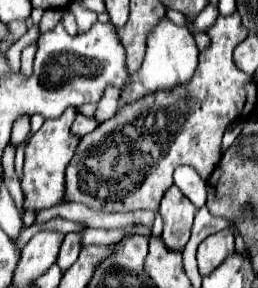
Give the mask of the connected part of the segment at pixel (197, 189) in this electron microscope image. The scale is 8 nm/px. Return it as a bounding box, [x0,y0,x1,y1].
[174,166,206,208]

